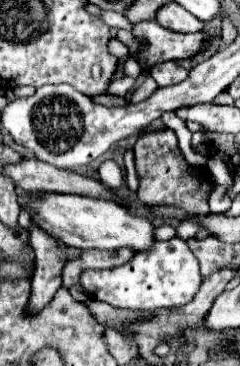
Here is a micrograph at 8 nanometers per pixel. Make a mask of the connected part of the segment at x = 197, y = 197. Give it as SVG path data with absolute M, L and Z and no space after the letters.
M171 128L151 130L143 132L143 136L137 138L133 152L135 152L135 164L141 178L137 198L145 206L169 206L179 208L191 216L197 214L209 214L207 208L207 196L211 190L211 178L209 172L203 168L193 168L185 162L181 152L175 152L177 148L177 136Z

